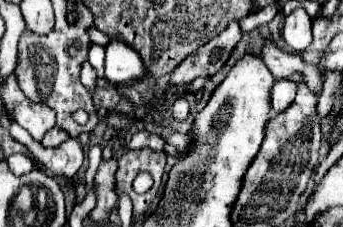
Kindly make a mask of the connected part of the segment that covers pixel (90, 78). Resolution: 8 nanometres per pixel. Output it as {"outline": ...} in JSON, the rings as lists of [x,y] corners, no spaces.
{"outline":[[[83,63],[83,69],[81,69],[81,83],[85,85],[85,89],[93,95],[95,93],[95,87],[97,87],[97,75],[95,75],[95,69],[87,63]]]}

